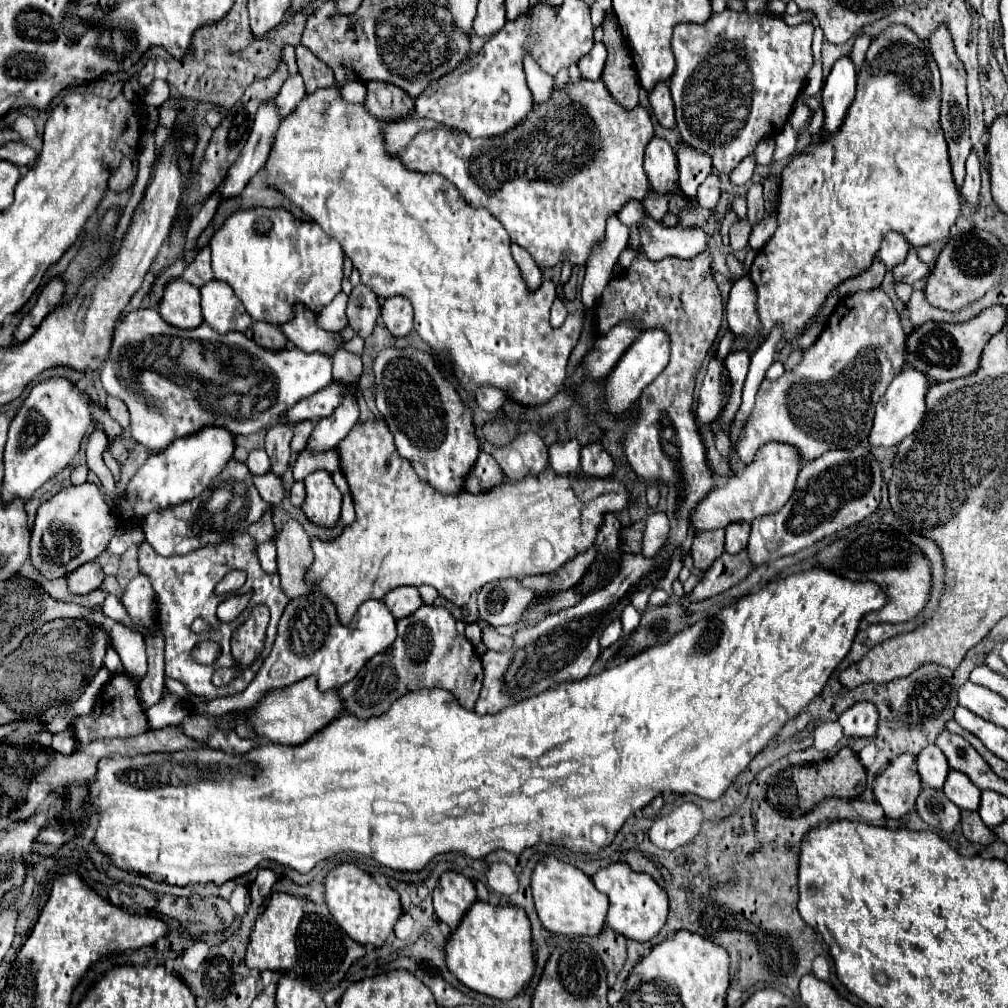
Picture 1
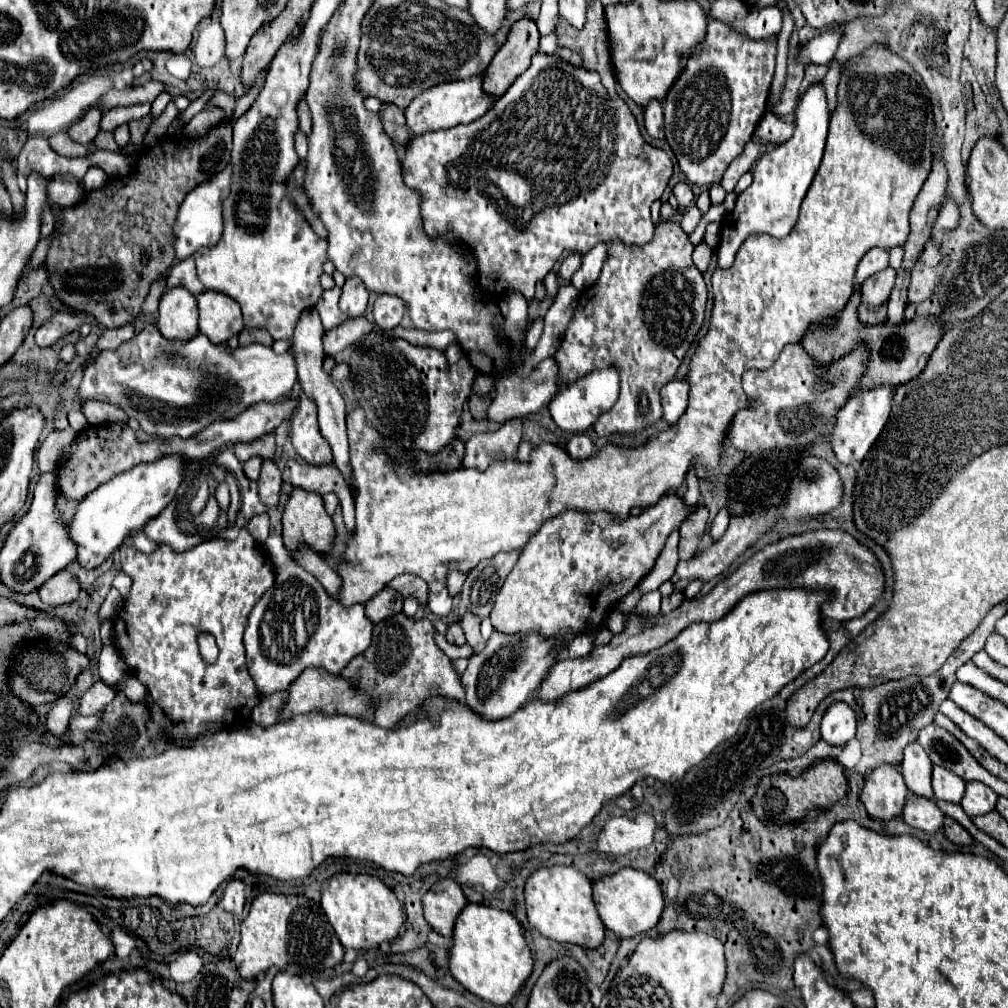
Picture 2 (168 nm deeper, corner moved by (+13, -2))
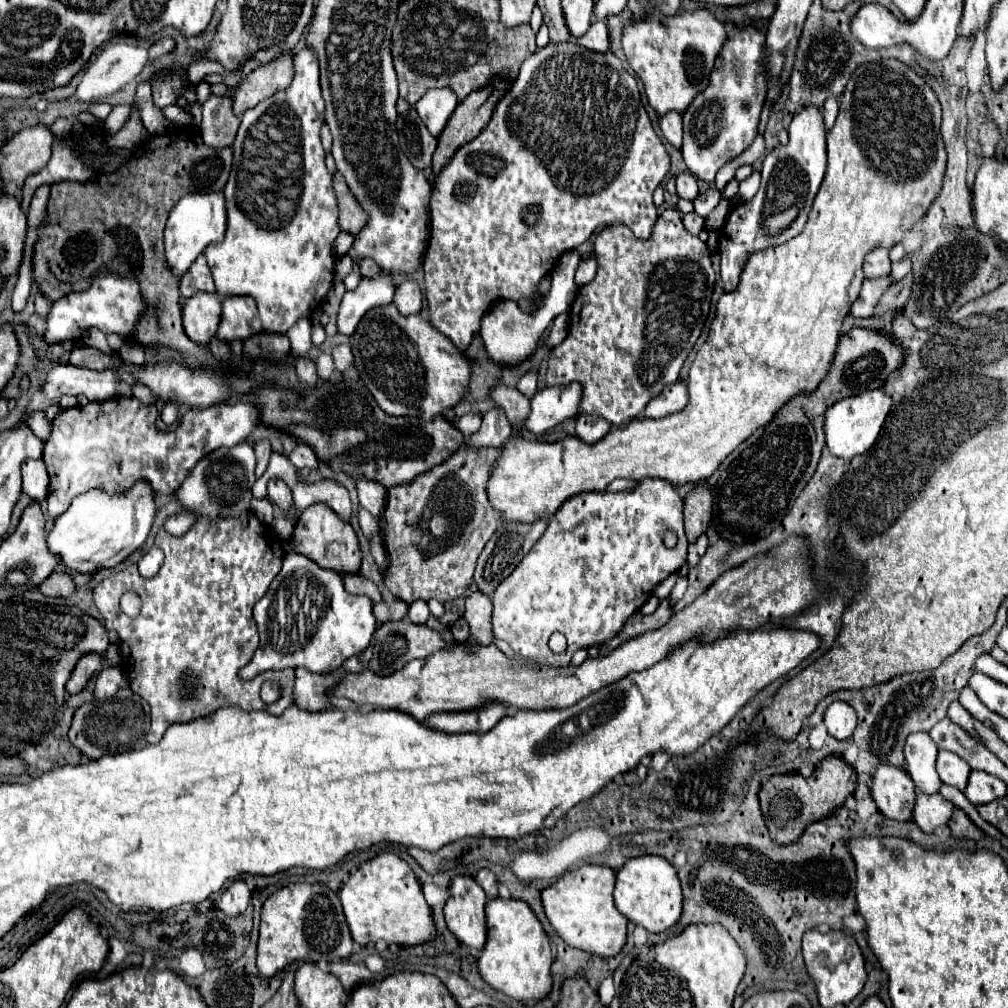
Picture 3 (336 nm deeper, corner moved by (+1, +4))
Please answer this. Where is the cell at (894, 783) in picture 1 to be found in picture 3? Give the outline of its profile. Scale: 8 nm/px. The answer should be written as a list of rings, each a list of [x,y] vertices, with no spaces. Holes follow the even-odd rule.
[[[880,764],[872,780],[872,798],[878,810],[894,820],[910,820],[916,800],[916,786],[906,770]]]

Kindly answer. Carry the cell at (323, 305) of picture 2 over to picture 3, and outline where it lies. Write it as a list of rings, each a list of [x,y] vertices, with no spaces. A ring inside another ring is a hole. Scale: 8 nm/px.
[[[390,274],[376,276],[372,280],[362,278],[356,290],[348,290],[338,310],[338,332],[352,334],[356,324],[364,318],[364,312],[392,302],[394,284]]]

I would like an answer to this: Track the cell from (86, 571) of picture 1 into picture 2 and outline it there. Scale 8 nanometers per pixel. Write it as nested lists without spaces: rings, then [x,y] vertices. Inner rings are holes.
[[[60,570],[38,588],[40,600],[52,608],[74,602],[78,598],[78,592],[80,592],[80,586],[78,586],[76,576],[72,576],[66,570]]]

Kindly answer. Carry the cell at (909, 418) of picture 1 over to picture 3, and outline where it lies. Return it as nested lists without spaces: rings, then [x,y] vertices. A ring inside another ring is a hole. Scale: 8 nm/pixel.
[[[882,388],[868,390],[868,392],[862,392],[862,394],[856,394],[832,404],[826,412],[826,422],[824,422],[826,446],[830,448],[830,452],[838,458],[852,460],[852,456],[858,456],[870,450],[884,426],[890,406],[892,406],[892,398]]]

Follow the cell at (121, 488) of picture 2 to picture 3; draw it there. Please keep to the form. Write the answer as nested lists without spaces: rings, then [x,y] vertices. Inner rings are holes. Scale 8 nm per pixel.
[[[138,480],[136,486],[128,490],[120,490],[116,494],[104,492],[104,488],[88,490],[86,494],[76,496],[70,508],[56,518],[56,524],[48,534],[48,548],[52,554],[58,554],[62,558],[62,564],[72,568],[74,572],[96,572],[102,568],[112,568],[146,542],[148,532],[156,518],[156,510],[158,510],[156,492],[152,492],[152,486],[148,484],[148,480]]]

